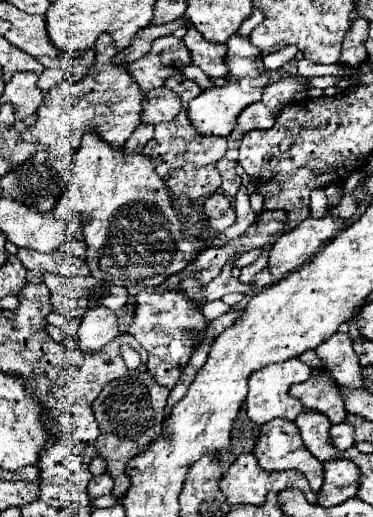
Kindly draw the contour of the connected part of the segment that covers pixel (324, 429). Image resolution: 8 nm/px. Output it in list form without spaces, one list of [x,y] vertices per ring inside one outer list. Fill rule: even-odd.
[[[306,409],[298,415],[296,425],[302,433],[304,445],[310,449],[310,453],[320,459],[320,461],[330,461],[336,457],[346,457],[348,453],[344,451],[336,451],[332,449],[332,445],[328,443],[328,429],[330,429],[330,421],[326,415],[316,413],[312,409]]]

